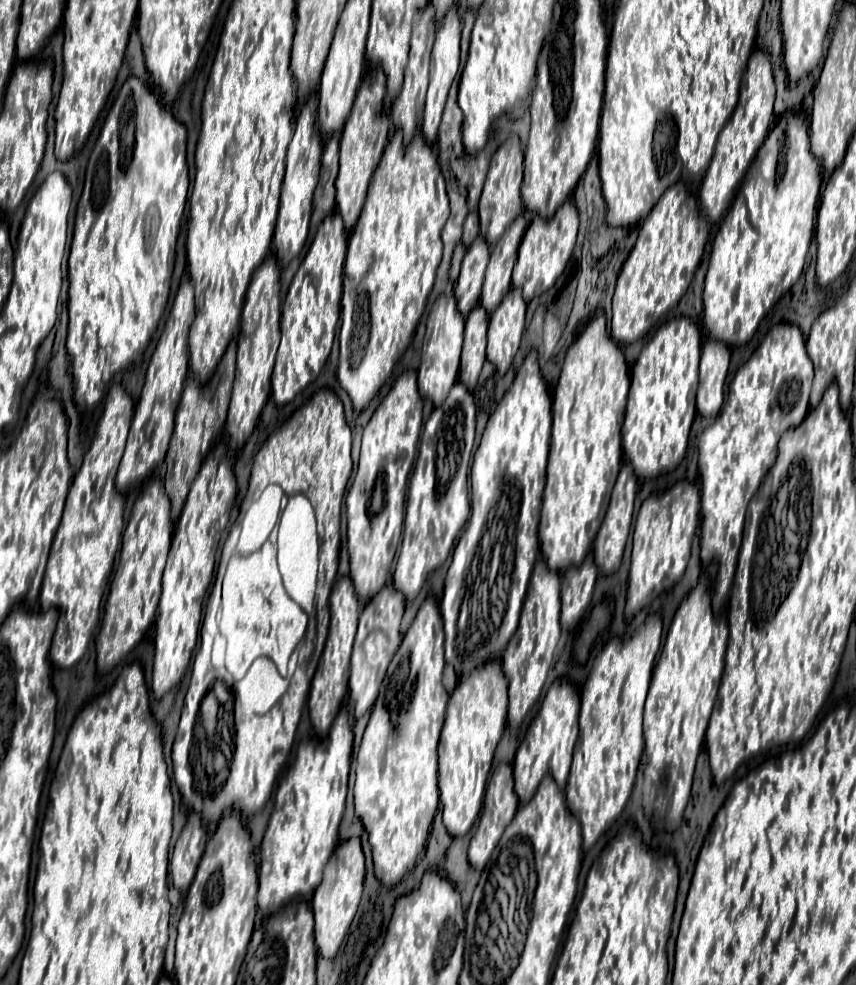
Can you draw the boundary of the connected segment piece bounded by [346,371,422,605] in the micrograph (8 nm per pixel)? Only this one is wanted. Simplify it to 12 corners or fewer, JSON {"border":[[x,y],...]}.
{"border":[[416,371],[364,427],[346,497],[350,577],[362,605],[402,539],[418,455]]}

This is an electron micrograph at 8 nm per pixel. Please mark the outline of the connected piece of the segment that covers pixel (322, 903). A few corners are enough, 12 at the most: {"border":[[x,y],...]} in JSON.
{"border":[[360,839],[340,843],[312,897],[322,957],[336,955],[362,897]]}

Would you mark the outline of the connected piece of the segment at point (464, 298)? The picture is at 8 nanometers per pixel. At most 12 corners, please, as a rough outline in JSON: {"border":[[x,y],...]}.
{"border":[[478,235],[464,255],[454,287],[458,311],[468,315],[480,299],[488,243]]}

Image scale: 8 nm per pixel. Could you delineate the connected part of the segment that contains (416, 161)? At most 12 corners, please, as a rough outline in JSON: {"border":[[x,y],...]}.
{"border":[[387,145],[348,237],[336,377],[366,407],[408,347],[450,207]]}

